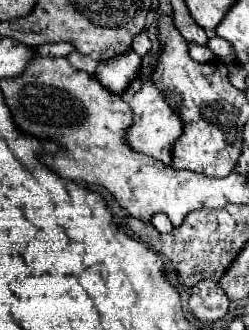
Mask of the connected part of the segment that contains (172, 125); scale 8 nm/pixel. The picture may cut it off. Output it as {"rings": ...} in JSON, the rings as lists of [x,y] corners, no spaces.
{"rings":[[[135,79],[123,93],[123,101],[133,111],[133,123],[125,133],[125,141],[129,143],[129,147],[137,153],[143,153],[161,161],[163,165],[171,165],[171,145],[177,139],[177,135],[181,135],[183,125],[181,125],[181,119],[163,101],[161,91],[153,83],[141,83],[139,79]]]}

